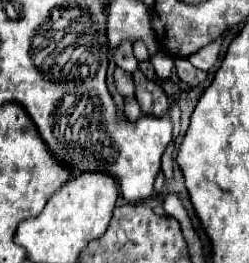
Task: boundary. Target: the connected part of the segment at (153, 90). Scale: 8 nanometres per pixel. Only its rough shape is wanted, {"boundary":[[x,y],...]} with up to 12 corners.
{"boundary":[[142,70],[132,74],[136,100],[144,114],[168,110],[166,92]]}

